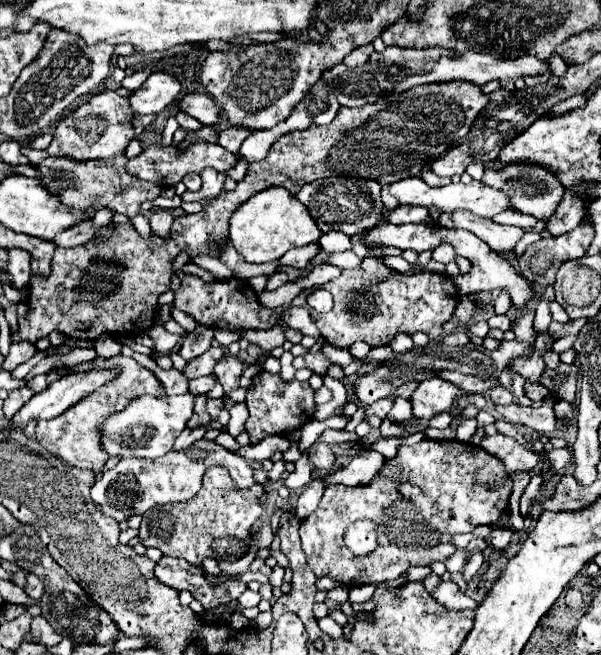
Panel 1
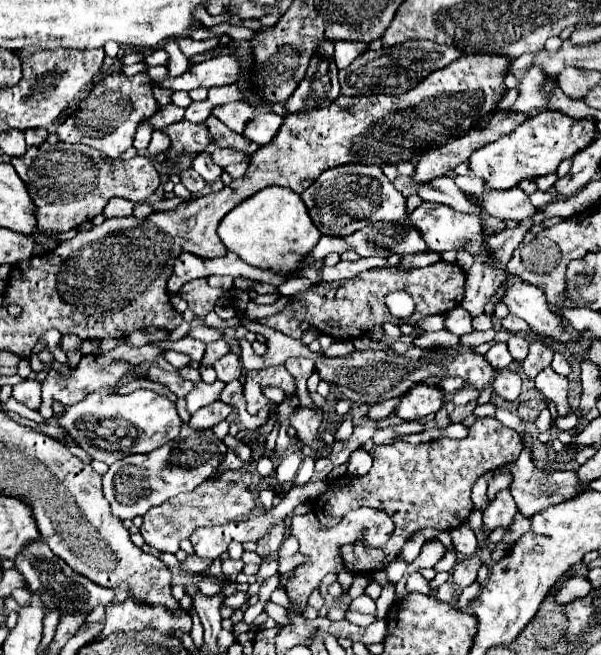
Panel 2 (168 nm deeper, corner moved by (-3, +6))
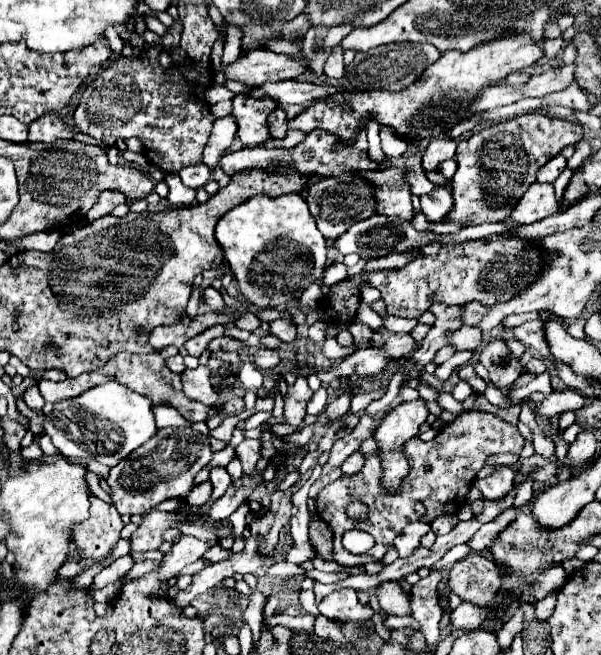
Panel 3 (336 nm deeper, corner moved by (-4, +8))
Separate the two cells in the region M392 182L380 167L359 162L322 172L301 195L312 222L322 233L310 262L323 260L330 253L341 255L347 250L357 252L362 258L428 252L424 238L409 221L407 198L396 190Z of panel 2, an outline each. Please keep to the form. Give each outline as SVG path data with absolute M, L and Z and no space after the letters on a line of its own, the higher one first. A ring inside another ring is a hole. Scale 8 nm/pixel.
M352 162L322 172L301 197L322 235L344 238L375 222L394 222L409 217L407 198L396 190L392 182L380 167Z
M407 217L394 222L375 222L372 225L364 226L363 230L357 230L355 233L344 238L322 235L314 253L310 257L310 262L313 260L323 260L330 253L341 255L347 250L357 252L362 258L369 258L369 256L388 258L388 256L392 256L393 254L417 254L429 251L428 246L425 245L424 238L421 237L416 226L412 225L412 221L409 221L409 217Z

